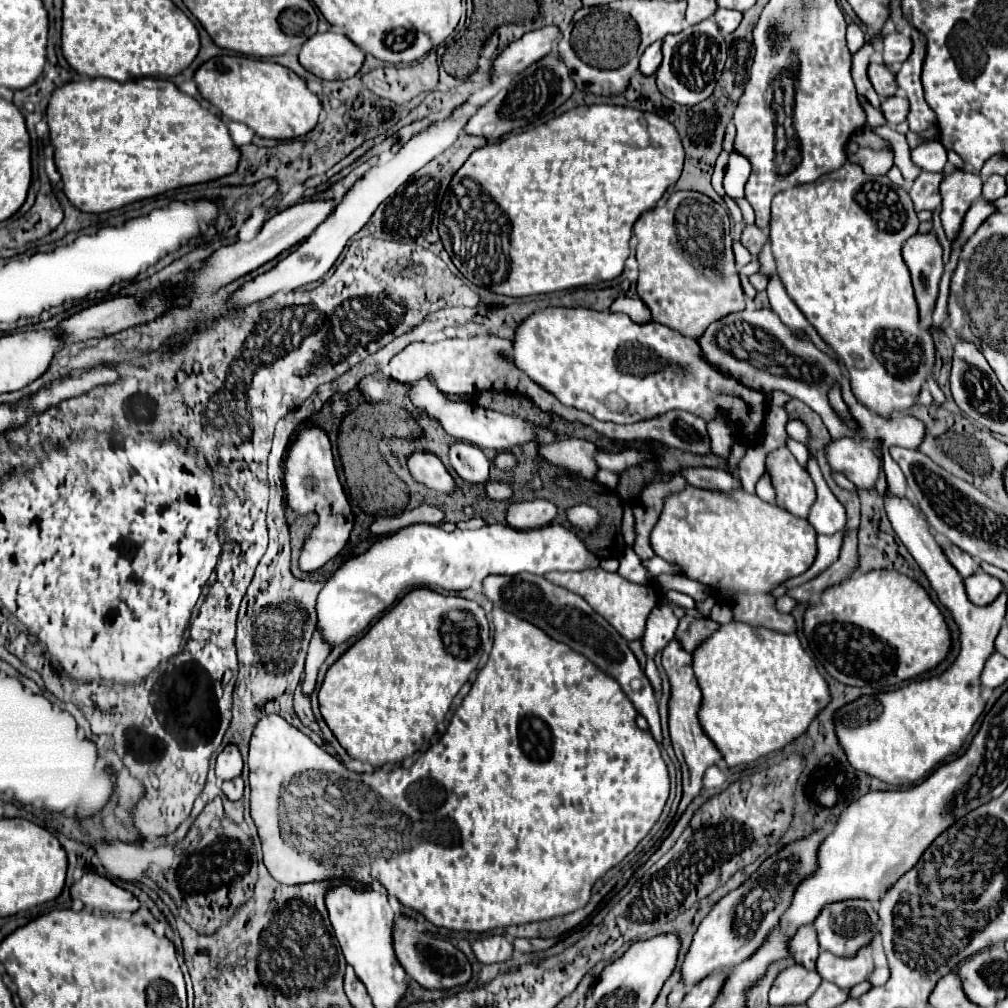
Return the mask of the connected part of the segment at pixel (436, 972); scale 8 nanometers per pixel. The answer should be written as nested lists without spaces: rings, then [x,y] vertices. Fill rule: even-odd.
[[[399,915],[393,925],[393,951],[405,973],[427,989],[453,989],[471,979],[471,965],[467,957],[455,949],[447,939],[419,929],[419,923],[409,915]]]

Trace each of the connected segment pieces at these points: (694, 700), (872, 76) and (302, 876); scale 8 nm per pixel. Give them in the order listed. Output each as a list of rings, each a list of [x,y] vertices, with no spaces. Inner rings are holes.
[[[675,639],[663,649],[663,669],[665,669],[665,673],[669,677],[669,685],[671,685],[671,697],[669,697],[669,733],[671,733],[671,739],[679,741],[679,745],[683,749],[685,763],[689,767],[689,785],[691,785],[691,789],[683,791],[683,799],[681,799],[681,809],[683,809],[699,793],[705,769],[709,765],[715,765],[721,759],[721,753],[711,743],[711,739],[701,731],[701,727],[697,723],[697,709],[699,709],[699,703],[701,703],[701,691],[699,691],[695,675],[693,675],[691,653],[685,653]]]
[[[869,63],[869,81],[873,83],[879,97],[885,99],[895,95],[895,75],[891,75],[891,71],[883,63]]]
[[[495,607],[493,625],[495,625],[495,635],[493,635],[495,641],[493,641],[493,651],[489,655],[487,665],[477,673],[477,679],[473,681],[469,695],[455,709],[455,715],[447,725],[443,737],[433,747],[429,747],[409,769],[403,769],[403,767],[393,771],[379,769],[371,775],[353,777],[351,785],[341,783],[339,787],[339,781],[337,785],[333,785],[333,777],[325,777],[325,759],[327,759],[327,771],[333,771],[333,767],[343,767],[343,765],[337,763],[331,755],[327,755],[321,747],[317,747],[307,735],[303,735],[299,729],[293,729],[293,725],[281,719],[279,715],[267,715],[257,723],[251,737],[251,747],[249,747],[251,817],[257,825],[259,839],[263,845],[265,867],[279,883],[295,885],[295,883],[309,883],[317,879],[329,879],[329,877],[345,877],[345,879],[355,879],[363,885],[379,879],[385,885],[385,889],[391,895],[395,895],[405,907],[417,909],[433,925],[447,927],[451,931],[483,933],[495,927],[521,925],[521,923],[551,919],[557,915],[567,915],[571,911],[585,907],[585,903],[591,897],[593,883],[607,869],[617,865],[627,853],[631,853],[637,847],[637,843],[649,833],[649,829],[659,819],[663,805],[669,797],[669,773],[661,757],[661,749],[657,741],[653,741],[653,735],[647,731],[641,731],[635,725],[637,711],[633,703],[627,699],[627,695],[621,691],[617,681],[601,673],[581,653],[575,653],[565,643],[551,639],[539,627],[531,625],[525,619],[519,619],[517,615],[505,613],[503,609]],[[375,793],[379,793],[379,797],[387,801],[391,809],[387,809],[385,805],[377,805]],[[391,813],[397,813],[401,819],[391,819]]]

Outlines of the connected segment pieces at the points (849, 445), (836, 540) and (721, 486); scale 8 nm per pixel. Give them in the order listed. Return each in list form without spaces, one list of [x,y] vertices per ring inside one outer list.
[[[849,437],[831,441],[827,447],[827,459],[833,471],[843,473],[857,489],[873,489],[881,473],[881,461],[873,449],[861,441]]]
[[[833,533],[833,535],[819,535],[817,537],[817,559],[815,563],[811,565],[811,569],[795,579],[787,579],[785,583],[781,583],[783,587],[797,587],[801,583],[807,583],[809,579],[817,577],[819,573],[823,573],[833,561],[837,561],[839,557],[839,551],[841,551],[841,545],[843,545],[843,533]]]
[[[685,467],[679,471],[681,477],[687,479],[689,485],[711,489],[711,491],[733,491],[739,489],[739,481],[731,477],[725,469],[711,469],[711,467]]]

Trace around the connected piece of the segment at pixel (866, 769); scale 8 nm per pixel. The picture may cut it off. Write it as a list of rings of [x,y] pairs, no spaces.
[[[887,493],[883,499],[897,537],[919,563],[941,605],[957,623],[961,651],[953,665],[935,677],[913,681],[897,691],[861,695],[857,701],[843,705],[833,715],[833,723],[837,741],[845,749],[853,769],[861,769],[863,773],[895,787],[911,787],[921,783],[925,775],[939,765],[939,761],[961,749],[975,721],[985,709],[979,675],[985,659],[989,653],[993,653],[993,641],[1005,617],[1007,591],[1003,589],[989,605],[975,607],[965,595],[963,577],[957,573],[957,569],[953,569],[953,565],[949,565],[939,543],[929,533],[927,521],[917,515],[911,501],[889,497]]]

